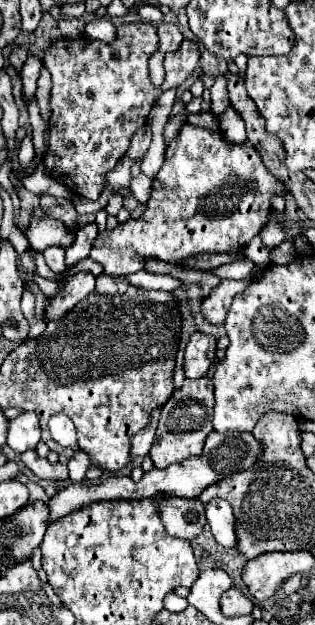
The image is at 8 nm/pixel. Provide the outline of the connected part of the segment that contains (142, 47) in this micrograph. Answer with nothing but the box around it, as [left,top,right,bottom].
[43,22,199,200]

